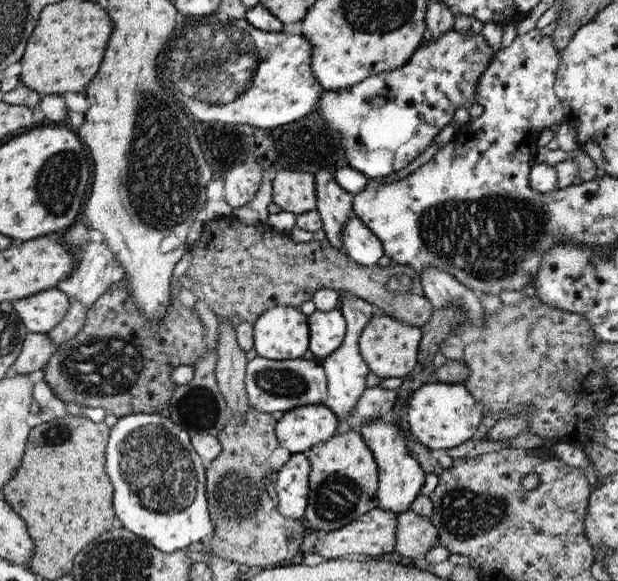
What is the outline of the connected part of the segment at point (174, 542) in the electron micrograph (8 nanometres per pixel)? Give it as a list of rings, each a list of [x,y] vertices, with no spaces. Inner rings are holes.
[[[133,413],[118,418],[118,423],[111,428],[111,436],[108,441],[108,473],[112,473],[112,481],[116,481],[116,513],[120,513],[121,526],[135,533],[143,542],[152,543],[162,553],[174,553],[184,550],[198,543],[204,542],[214,531],[214,524],[208,510],[208,498],[206,498],[206,474],[203,461],[198,452],[193,448],[189,434],[182,427],[172,422],[166,415],[156,413]]]

